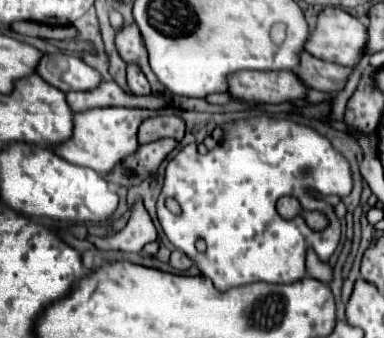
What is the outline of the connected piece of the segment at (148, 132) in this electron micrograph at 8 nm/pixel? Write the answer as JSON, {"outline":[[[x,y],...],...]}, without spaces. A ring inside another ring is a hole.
{"outline":[[[150,116],[142,120],[142,128],[138,130],[140,144],[148,144],[160,138],[174,138],[180,142],[184,136],[184,122],[178,116]]]}

